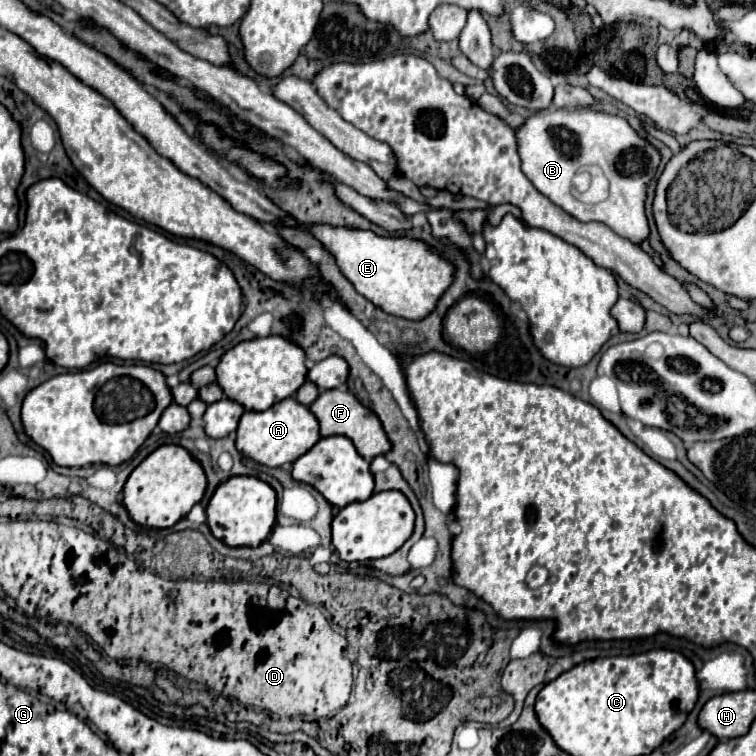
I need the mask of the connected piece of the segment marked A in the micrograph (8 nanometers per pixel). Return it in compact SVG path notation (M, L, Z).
M294 397L282 399L280 403L260 413L246 411L236 429L236 449L266 467L280 467L284 463L296 461L318 439L320 439L320 433L318 433L316 417L310 413L308 407L296 403Z

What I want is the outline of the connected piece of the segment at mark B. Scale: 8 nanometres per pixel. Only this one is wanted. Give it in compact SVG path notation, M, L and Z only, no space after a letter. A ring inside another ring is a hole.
M586 107L586 109L548 109L548 111L536 113L534 117L528 117L524 127L518 129L516 135L518 135L518 143L520 143L520 159L522 159L524 175L554 205L558 205L560 209L564 209L570 217L574 217L578 221L604 223L614 233L630 239L632 243L640 243L642 239L648 237L648 221L646 221L646 215L644 215L646 185L656 179L656 171L658 171L658 165L660 165L660 155L646 139L642 139L628 125L626 119L606 115L606 113L590 109L590 107ZM590 165L598 165L604 171L606 179L610 179L608 199L600 201L600 203L594 203L594 205L582 203L574 195L574 189L578 185L578 171L584 169L584 167L590 167Z

